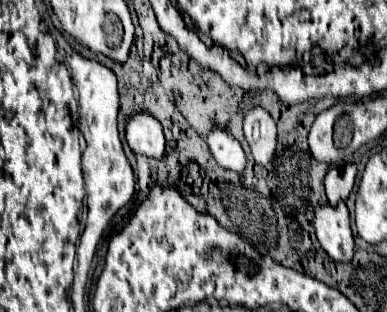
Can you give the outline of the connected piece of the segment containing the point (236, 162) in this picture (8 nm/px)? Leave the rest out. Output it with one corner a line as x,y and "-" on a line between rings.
212,127
206,135
206,143
208,143
214,159
218,161
218,165
242,175
246,157
244,157
240,143
228,133
226,127

